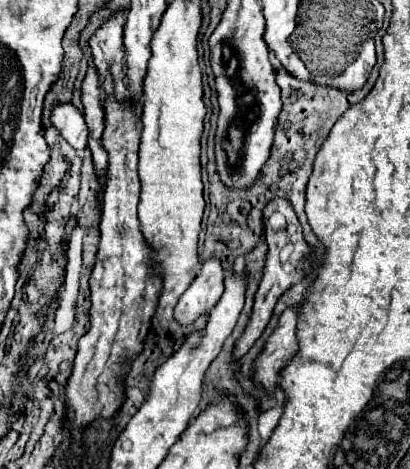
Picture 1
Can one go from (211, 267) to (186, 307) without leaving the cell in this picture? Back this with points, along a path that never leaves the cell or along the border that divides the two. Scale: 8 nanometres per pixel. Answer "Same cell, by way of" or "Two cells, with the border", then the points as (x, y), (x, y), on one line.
Same cell, by way of (192, 299)

